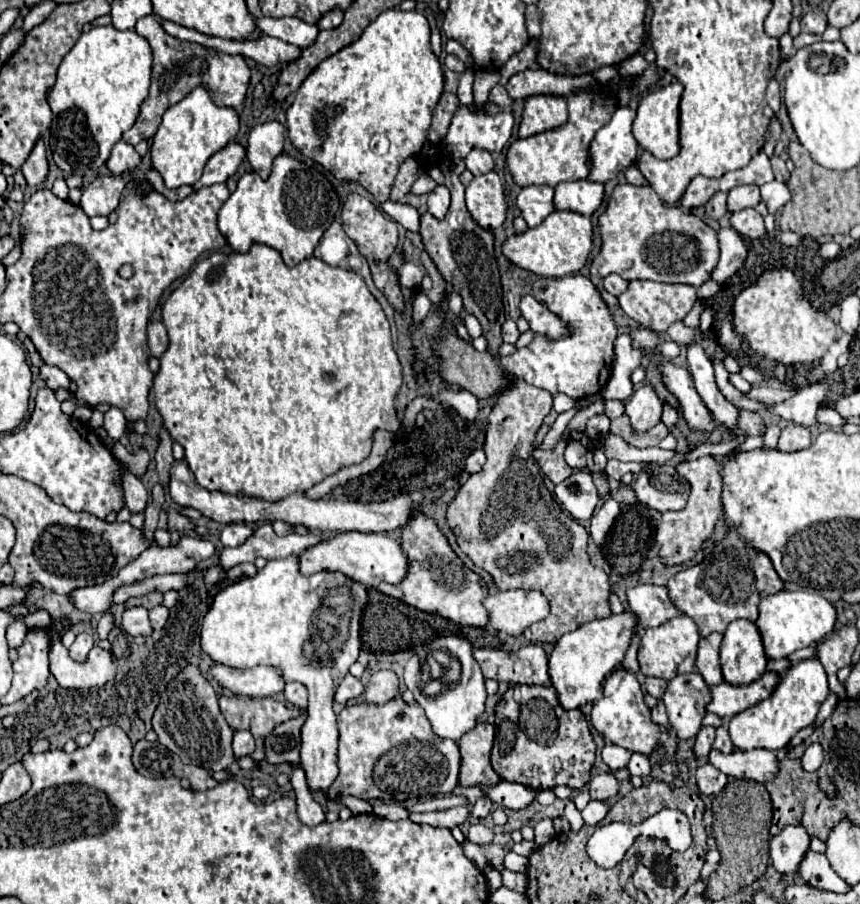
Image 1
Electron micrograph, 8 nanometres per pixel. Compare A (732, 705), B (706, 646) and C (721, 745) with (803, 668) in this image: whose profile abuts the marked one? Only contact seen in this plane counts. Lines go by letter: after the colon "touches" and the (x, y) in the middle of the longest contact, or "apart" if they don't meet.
A: touches (758, 702)
B: apart
C: touches (729, 734)

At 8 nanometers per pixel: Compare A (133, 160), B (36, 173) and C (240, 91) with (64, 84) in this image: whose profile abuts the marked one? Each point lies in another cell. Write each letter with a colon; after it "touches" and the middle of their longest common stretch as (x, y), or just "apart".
A: touches (110, 151)
B: touches (47, 149)
C: touches (149, 82)

